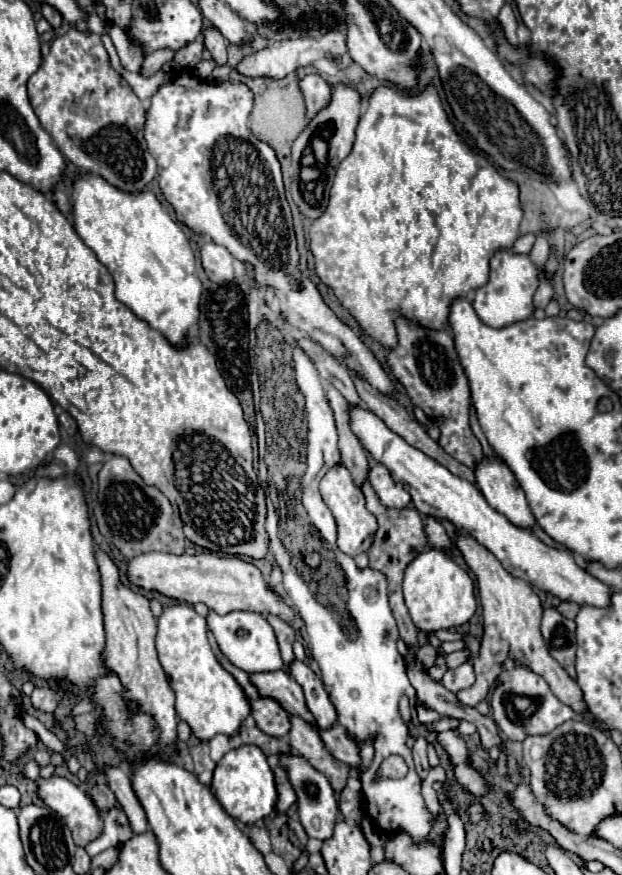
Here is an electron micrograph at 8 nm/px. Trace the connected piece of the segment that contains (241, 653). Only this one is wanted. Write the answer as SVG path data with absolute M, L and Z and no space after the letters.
M209 612L207 616L207 626L209 630L215 634L215 640L221 648L221 652L225 654L225 658L241 668L243 672L273 672L273 670L281 670L285 664L281 660L279 654L279 646L277 646L277 638L273 634L273 628L269 626L269 622L257 614L257 612L229 612L229 614L217 614L217 612Z

